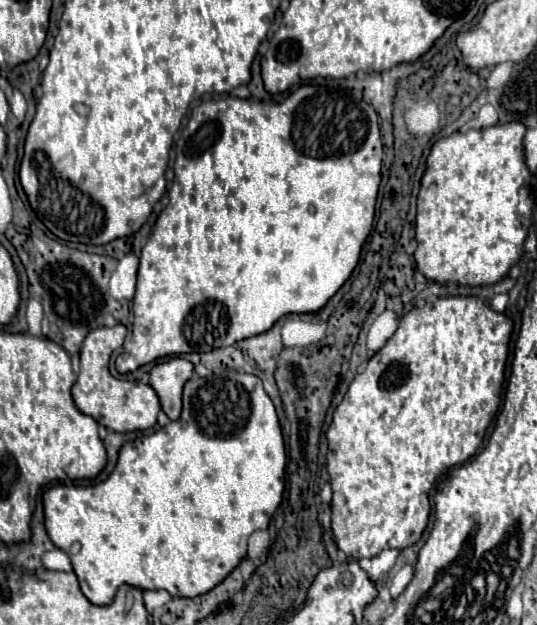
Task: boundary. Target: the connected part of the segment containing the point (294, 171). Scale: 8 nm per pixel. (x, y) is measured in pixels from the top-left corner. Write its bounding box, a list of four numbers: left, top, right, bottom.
[115,85,382,373]

